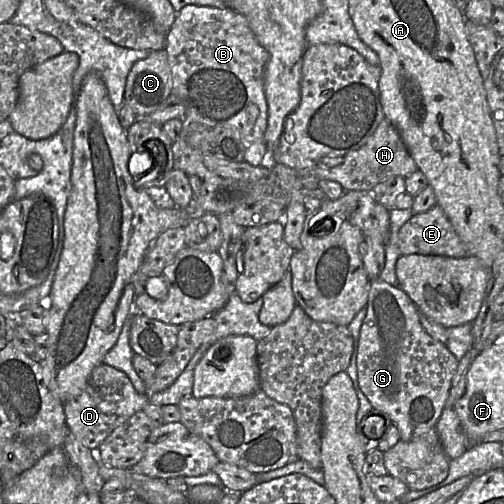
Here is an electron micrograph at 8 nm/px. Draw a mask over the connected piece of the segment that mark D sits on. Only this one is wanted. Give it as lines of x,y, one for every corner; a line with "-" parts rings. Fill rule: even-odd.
101,363
93,369
81,393
63,402
65,422
68,432
92,450
147,403
148,395
138,393
123,372

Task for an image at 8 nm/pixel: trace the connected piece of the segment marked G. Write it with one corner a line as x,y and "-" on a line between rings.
380,277
371,279
366,309
357,345
358,385
372,408
386,414
391,424
397,427
400,440
409,441
434,429
445,408
458,360
445,344
434,340
425,332
417,307
398,286
392,286

